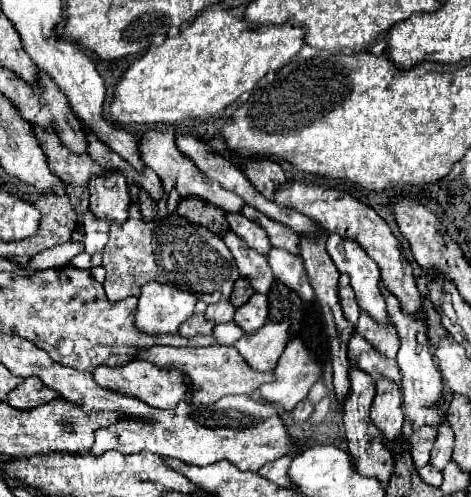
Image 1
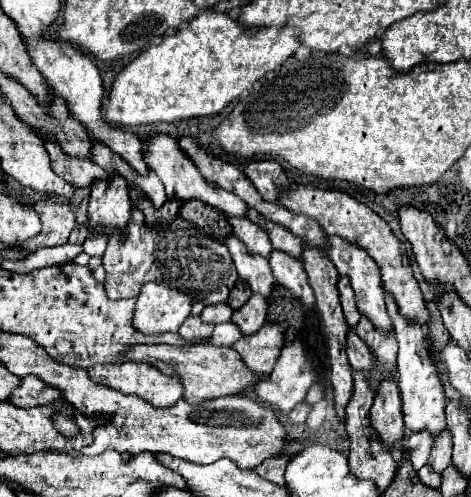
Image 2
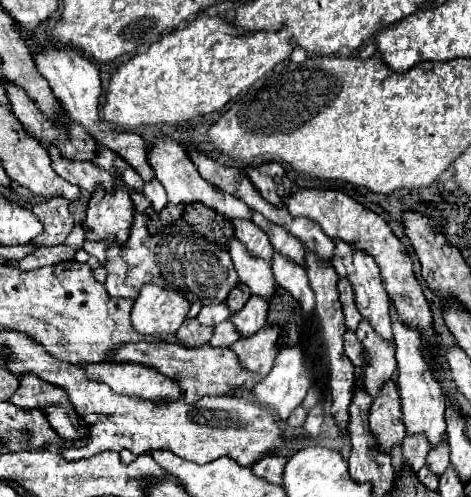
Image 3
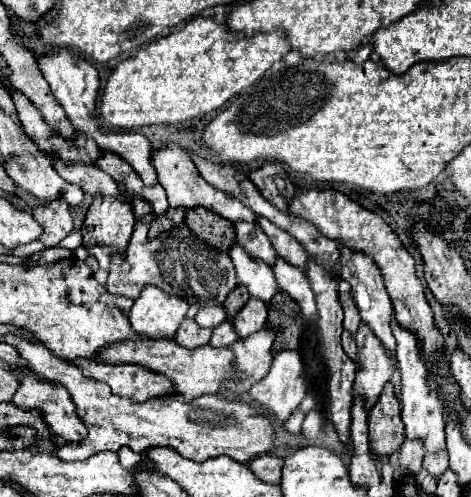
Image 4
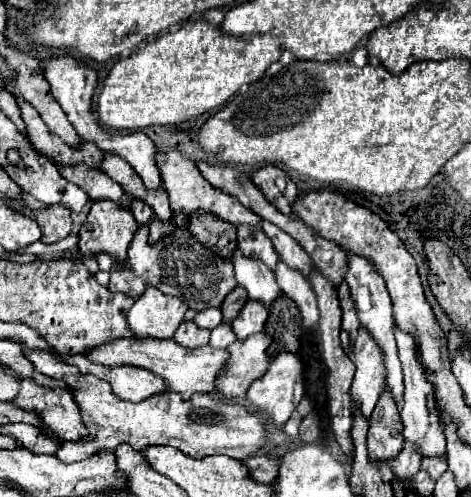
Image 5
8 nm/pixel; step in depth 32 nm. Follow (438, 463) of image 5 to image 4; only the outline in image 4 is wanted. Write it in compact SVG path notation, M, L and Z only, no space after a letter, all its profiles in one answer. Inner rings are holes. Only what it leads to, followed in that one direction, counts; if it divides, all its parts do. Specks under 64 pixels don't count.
M446 450L444 452L438 452L438 456L424 456L424 464L422 464L434 478L442 476L444 470L448 470L448 454Z

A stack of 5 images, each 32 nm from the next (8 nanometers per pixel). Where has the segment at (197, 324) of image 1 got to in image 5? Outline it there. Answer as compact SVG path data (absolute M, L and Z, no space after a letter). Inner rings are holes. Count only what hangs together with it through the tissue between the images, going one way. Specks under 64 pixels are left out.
M182 322L174 334L174 340L186 348L202 348L208 344L208 330L196 328L194 322Z

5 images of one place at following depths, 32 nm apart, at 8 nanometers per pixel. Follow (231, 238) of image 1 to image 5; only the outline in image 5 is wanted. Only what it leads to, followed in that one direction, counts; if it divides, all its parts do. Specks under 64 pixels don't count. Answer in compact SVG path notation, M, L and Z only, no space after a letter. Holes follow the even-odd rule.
M236 250L232 256L232 264L236 272L236 282L248 292L248 300L256 300L270 308L272 302L276 302L276 298L282 294L274 272L268 266L260 264L260 260L246 258L240 250Z

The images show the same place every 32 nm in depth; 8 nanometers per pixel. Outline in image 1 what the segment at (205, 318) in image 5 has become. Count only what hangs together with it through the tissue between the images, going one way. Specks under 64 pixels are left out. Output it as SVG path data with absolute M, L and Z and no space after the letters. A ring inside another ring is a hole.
M220 300L220 302L216 302L216 304L212 304L212 306L206 308L204 318L210 320L210 322L214 322L214 324L220 324L220 322L230 322L232 316L234 316L234 312L236 310L230 304L230 300Z

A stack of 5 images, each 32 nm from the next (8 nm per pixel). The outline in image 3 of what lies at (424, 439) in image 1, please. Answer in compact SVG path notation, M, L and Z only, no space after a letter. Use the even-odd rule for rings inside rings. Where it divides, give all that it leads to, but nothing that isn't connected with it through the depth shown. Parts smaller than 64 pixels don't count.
M406 436L402 442L402 458L404 464L410 464L412 472L418 472L424 466L424 458L428 454L428 442L424 436Z

